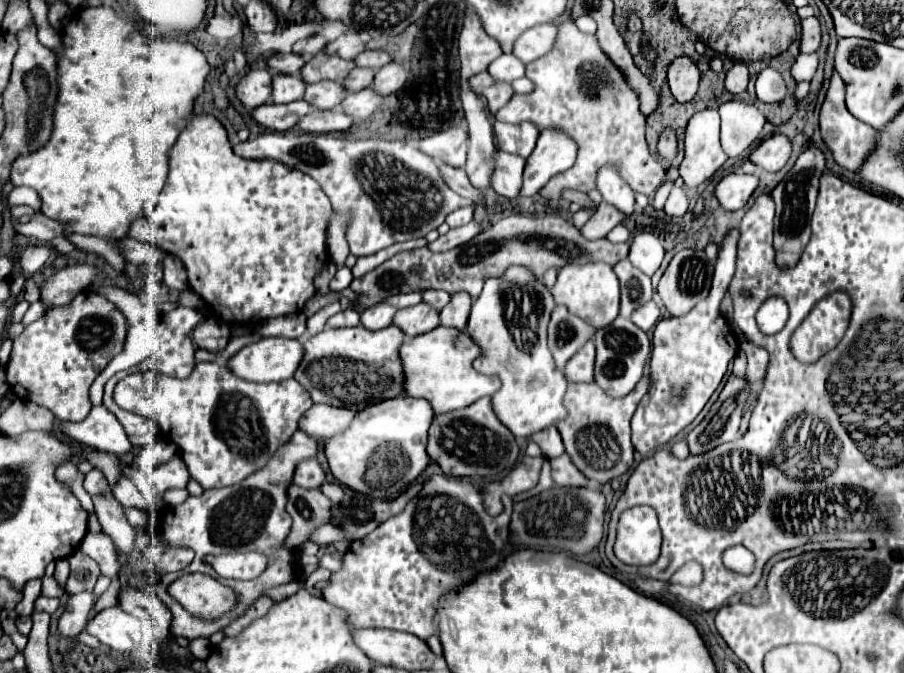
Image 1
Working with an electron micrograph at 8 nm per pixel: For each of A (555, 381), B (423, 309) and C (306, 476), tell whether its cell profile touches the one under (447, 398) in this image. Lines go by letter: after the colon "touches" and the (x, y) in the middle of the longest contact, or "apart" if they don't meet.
A: touches (479, 357)
B: touches (425, 331)
C: apart

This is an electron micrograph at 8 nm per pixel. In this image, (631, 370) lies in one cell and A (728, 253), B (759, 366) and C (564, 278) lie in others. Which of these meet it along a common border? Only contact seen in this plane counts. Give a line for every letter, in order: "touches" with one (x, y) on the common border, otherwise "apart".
A: touches (650, 352)
B: apart
C: touches (609, 323)

